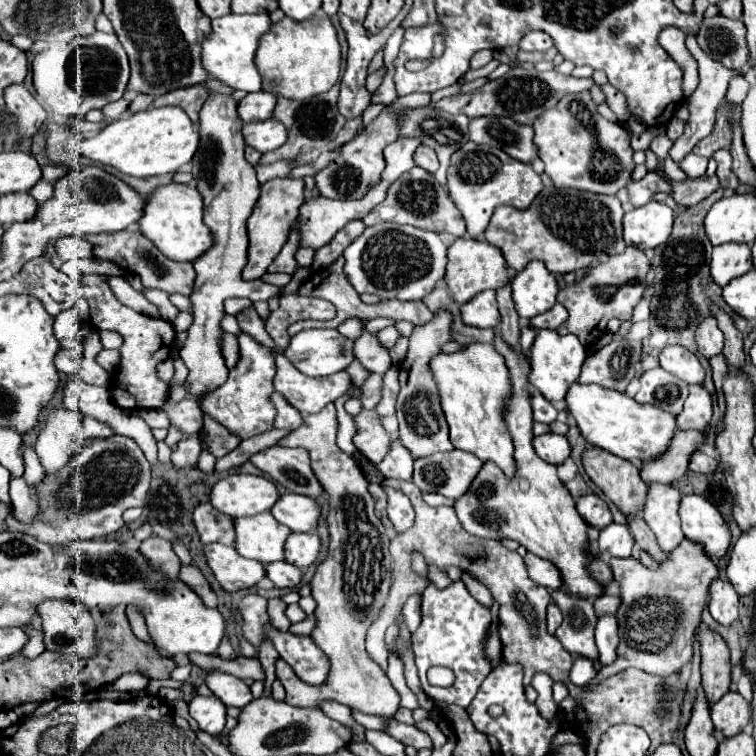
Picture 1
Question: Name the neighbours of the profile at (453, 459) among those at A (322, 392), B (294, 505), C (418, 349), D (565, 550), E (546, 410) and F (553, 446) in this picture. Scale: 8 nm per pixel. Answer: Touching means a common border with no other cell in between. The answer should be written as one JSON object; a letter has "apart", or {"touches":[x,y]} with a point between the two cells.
{"A":"apart","B":"apart","C":{"touches":[435,453]},"D":{"touches":[471,482]},"E":"apart","F":"apart"}

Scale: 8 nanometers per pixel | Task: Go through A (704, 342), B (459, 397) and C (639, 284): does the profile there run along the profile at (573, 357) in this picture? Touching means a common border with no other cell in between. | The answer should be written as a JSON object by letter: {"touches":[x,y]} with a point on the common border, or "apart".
{"A":"apart","B":"apart","C":{"touches":[572,334]}}

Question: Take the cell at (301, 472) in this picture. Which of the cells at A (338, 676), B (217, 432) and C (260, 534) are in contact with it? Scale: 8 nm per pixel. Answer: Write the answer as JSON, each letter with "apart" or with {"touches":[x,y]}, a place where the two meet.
{"A":{"touches":[310,462]},"B":"apart","C":"apart"}

